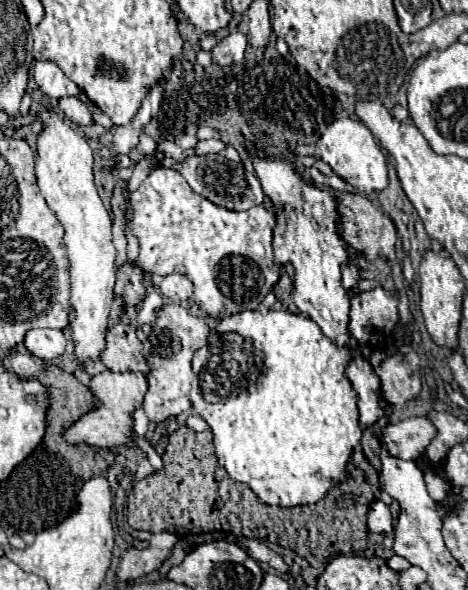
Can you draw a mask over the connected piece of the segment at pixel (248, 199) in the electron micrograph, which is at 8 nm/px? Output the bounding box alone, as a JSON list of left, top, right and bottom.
[180,154,264,212]

